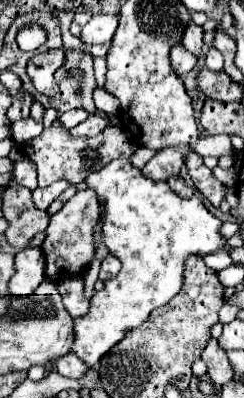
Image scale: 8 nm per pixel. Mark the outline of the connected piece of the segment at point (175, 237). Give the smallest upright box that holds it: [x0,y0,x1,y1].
[73,159,227,367]

